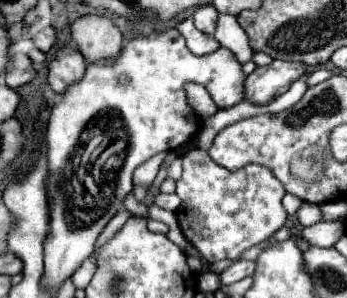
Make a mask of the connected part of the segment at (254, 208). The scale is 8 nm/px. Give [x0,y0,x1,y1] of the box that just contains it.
[176,147,288,263]

